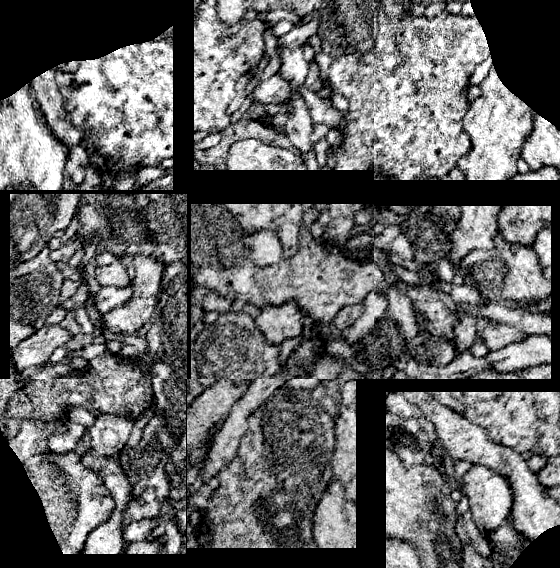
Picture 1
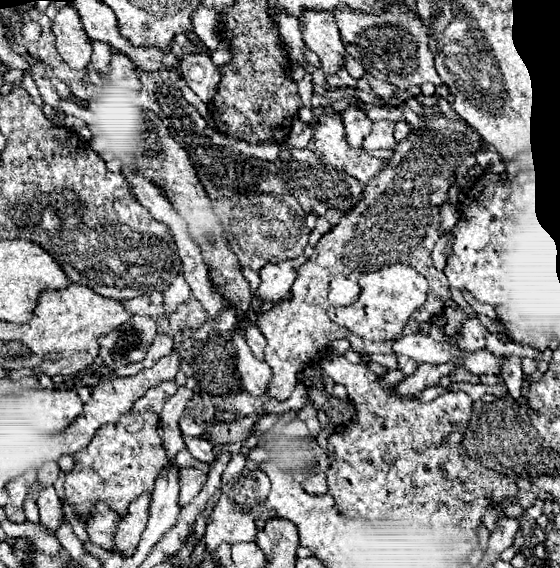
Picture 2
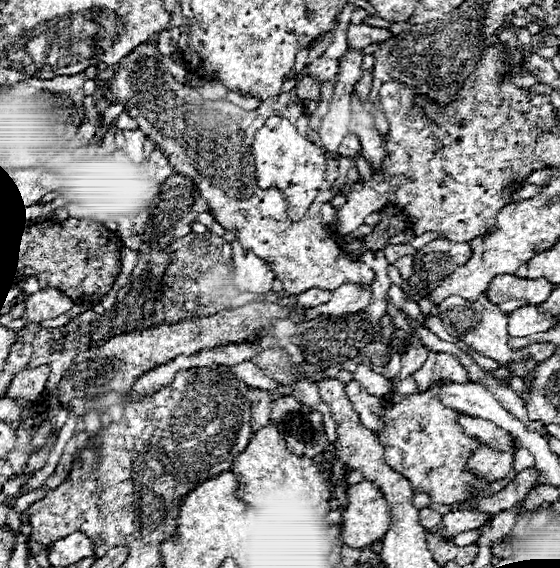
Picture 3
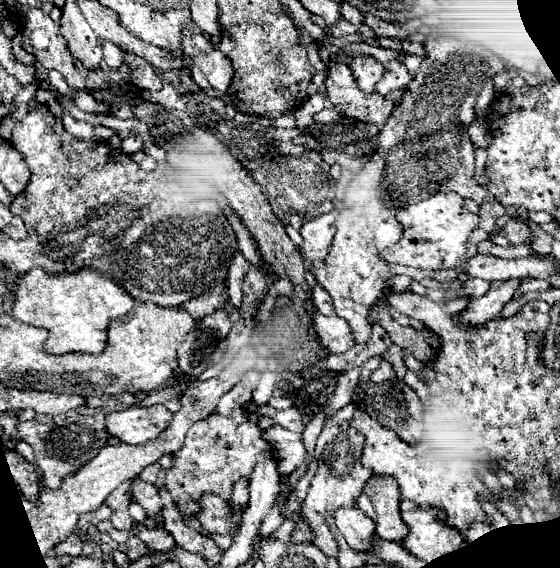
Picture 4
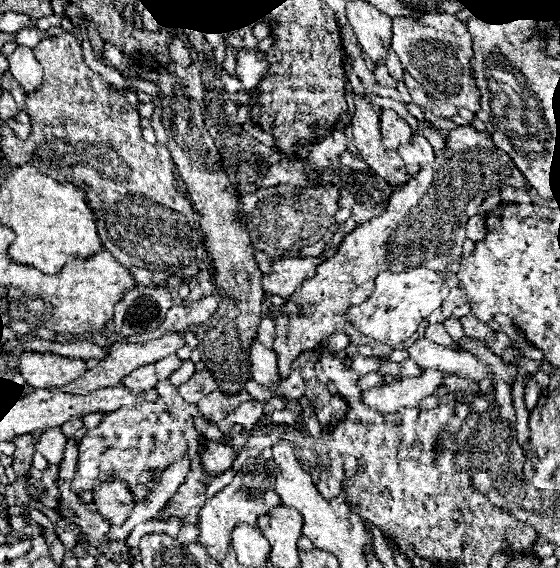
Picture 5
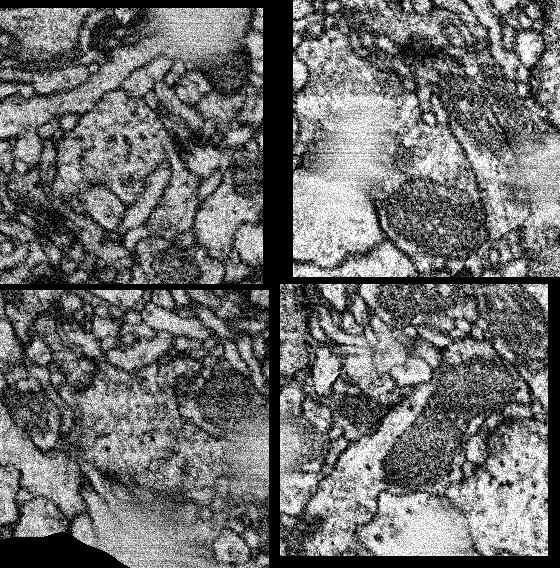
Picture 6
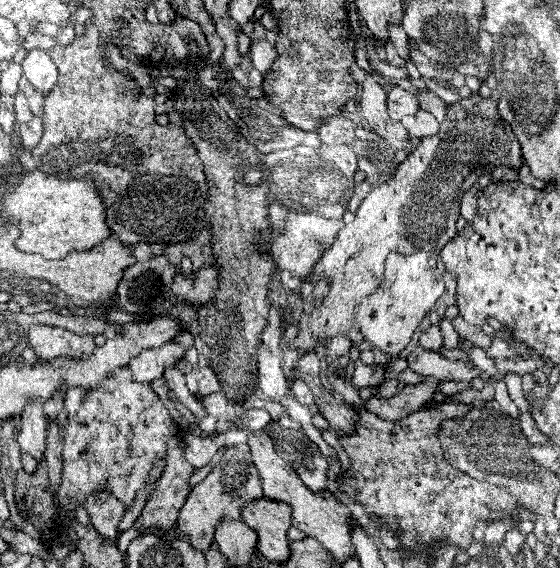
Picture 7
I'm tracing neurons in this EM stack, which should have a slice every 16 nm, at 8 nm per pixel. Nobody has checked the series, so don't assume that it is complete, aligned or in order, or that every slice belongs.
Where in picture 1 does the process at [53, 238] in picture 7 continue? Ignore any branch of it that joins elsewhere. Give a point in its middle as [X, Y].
[346, 533]

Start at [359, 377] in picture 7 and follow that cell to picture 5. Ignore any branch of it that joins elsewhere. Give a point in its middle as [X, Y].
[363, 366]

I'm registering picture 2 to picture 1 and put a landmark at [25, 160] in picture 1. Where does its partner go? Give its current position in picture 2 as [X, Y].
[515, 116]

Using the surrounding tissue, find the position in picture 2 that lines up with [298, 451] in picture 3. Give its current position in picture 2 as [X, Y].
[103, 342]

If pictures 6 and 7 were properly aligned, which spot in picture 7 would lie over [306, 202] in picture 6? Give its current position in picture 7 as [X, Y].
[39, 203]

